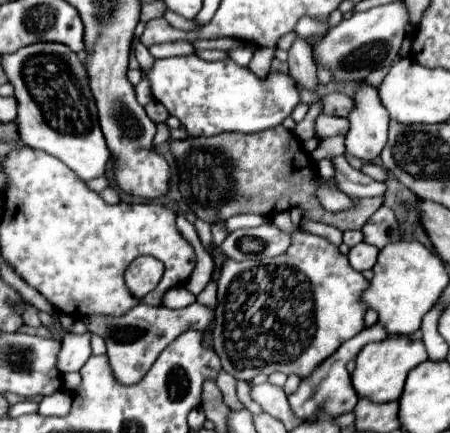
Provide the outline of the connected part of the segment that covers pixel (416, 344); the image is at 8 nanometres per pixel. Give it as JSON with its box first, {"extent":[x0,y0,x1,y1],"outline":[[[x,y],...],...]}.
{"extent":[351,337,427,403],"outline":[[[387,337],[385,341],[369,343],[357,355],[357,367],[355,367],[355,373],[351,375],[353,387],[355,387],[359,397],[369,397],[369,399],[379,401],[379,403],[397,401],[401,397],[407,373],[413,367],[417,367],[419,363],[423,363],[425,359],[427,359],[427,351],[425,351],[423,341],[419,341],[419,339],[411,339],[411,337]]]}

